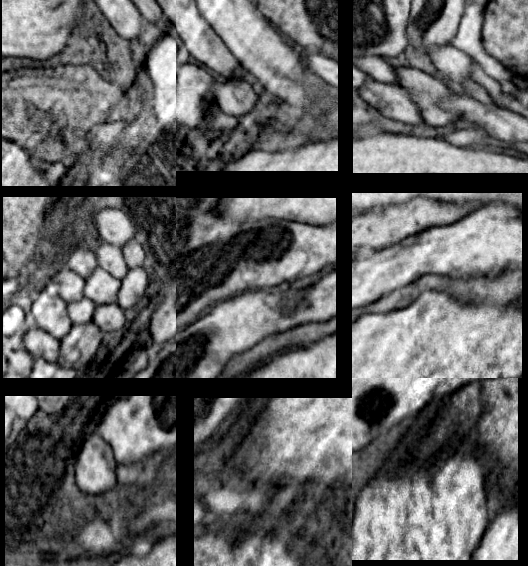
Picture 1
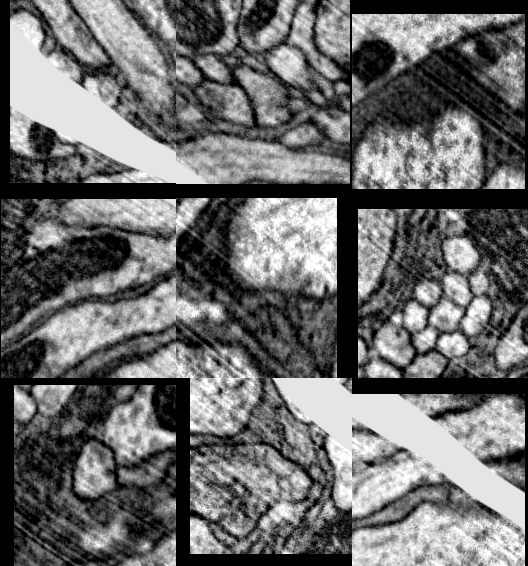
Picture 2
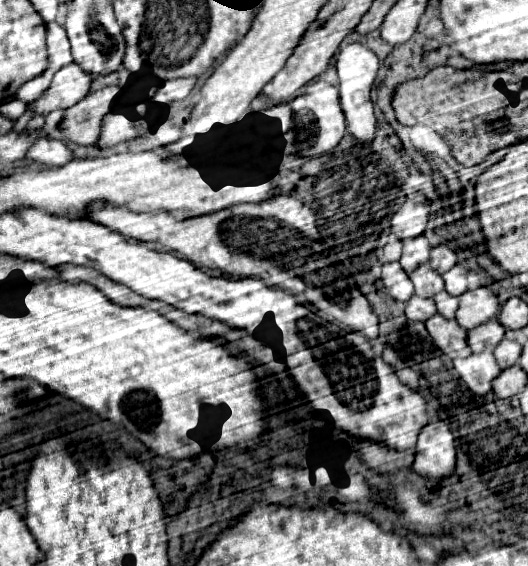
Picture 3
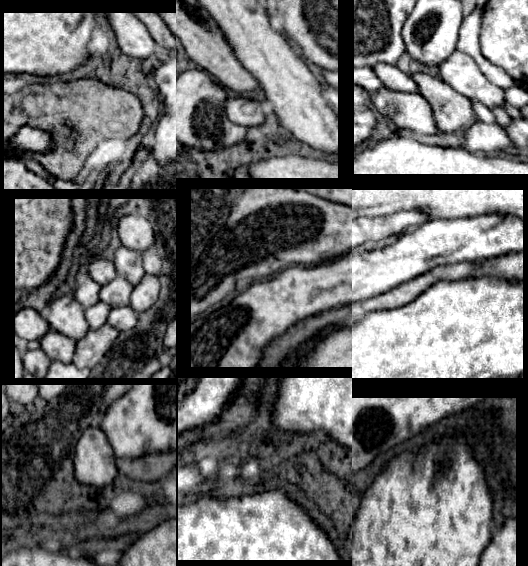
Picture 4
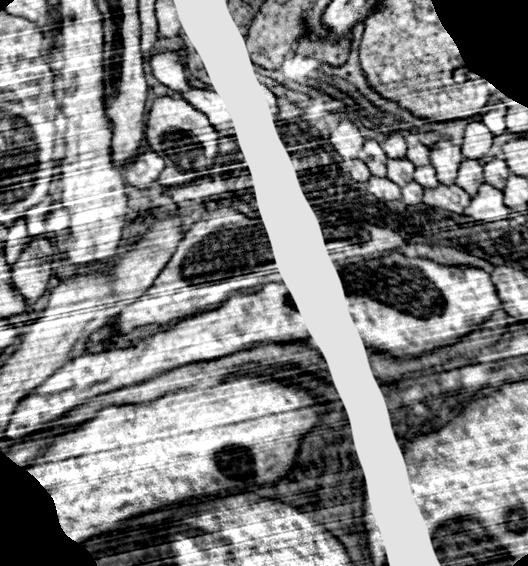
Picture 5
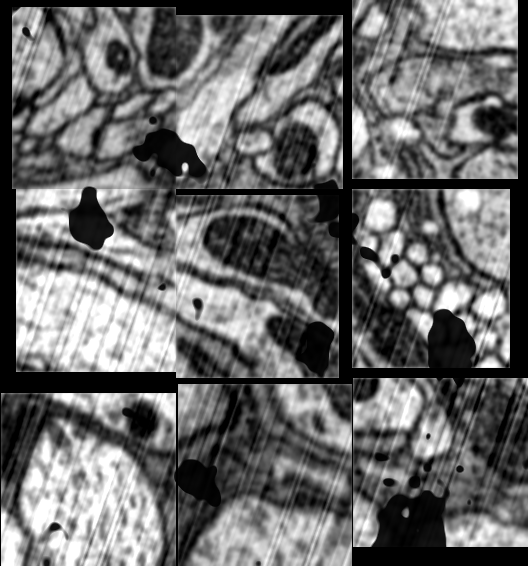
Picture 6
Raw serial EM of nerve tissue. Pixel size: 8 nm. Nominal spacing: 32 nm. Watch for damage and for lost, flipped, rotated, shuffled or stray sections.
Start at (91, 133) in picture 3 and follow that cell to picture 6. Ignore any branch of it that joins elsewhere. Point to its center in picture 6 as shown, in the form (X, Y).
(77, 138)

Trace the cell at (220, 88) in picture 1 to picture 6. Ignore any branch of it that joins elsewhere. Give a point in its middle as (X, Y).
(252, 142)

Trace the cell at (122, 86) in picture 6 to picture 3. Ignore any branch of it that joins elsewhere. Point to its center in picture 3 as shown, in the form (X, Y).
(96, 45)

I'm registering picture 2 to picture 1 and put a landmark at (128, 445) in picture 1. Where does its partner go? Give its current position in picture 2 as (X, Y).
(129, 445)

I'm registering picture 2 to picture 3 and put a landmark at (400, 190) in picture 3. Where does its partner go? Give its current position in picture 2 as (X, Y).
(473, 225)

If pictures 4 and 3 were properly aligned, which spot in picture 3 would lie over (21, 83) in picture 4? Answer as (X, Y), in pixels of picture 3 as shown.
(509, 70)

